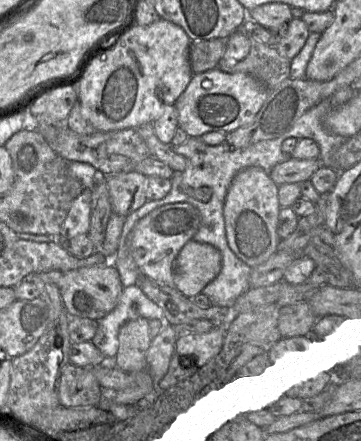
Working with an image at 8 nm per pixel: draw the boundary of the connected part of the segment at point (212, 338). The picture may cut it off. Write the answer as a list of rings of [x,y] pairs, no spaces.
[[[216,327],[200,335],[184,335],[176,342],[176,353],[181,357],[193,359],[195,365],[202,369],[221,353],[224,338],[224,327]]]

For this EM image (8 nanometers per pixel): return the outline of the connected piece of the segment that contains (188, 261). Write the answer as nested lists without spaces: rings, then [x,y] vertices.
[[[190,240],[174,262],[174,285],[187,298],[202,294],[222,270],[221,252],[211,244]]]

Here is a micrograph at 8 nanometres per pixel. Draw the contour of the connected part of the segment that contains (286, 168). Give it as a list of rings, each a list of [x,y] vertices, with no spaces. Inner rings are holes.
[[[288,158],[277,164],[270,172],[271,179],[278,185],[303,183],[310,181],[311,177],[321,168],[320,160],[299,160]]]

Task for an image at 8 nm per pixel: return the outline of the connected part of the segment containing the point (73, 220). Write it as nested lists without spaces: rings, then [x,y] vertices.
[[[83,188],[70,207],[59,238],[70,239],[79,234],[88,234],[91,220],[93,189]]]

